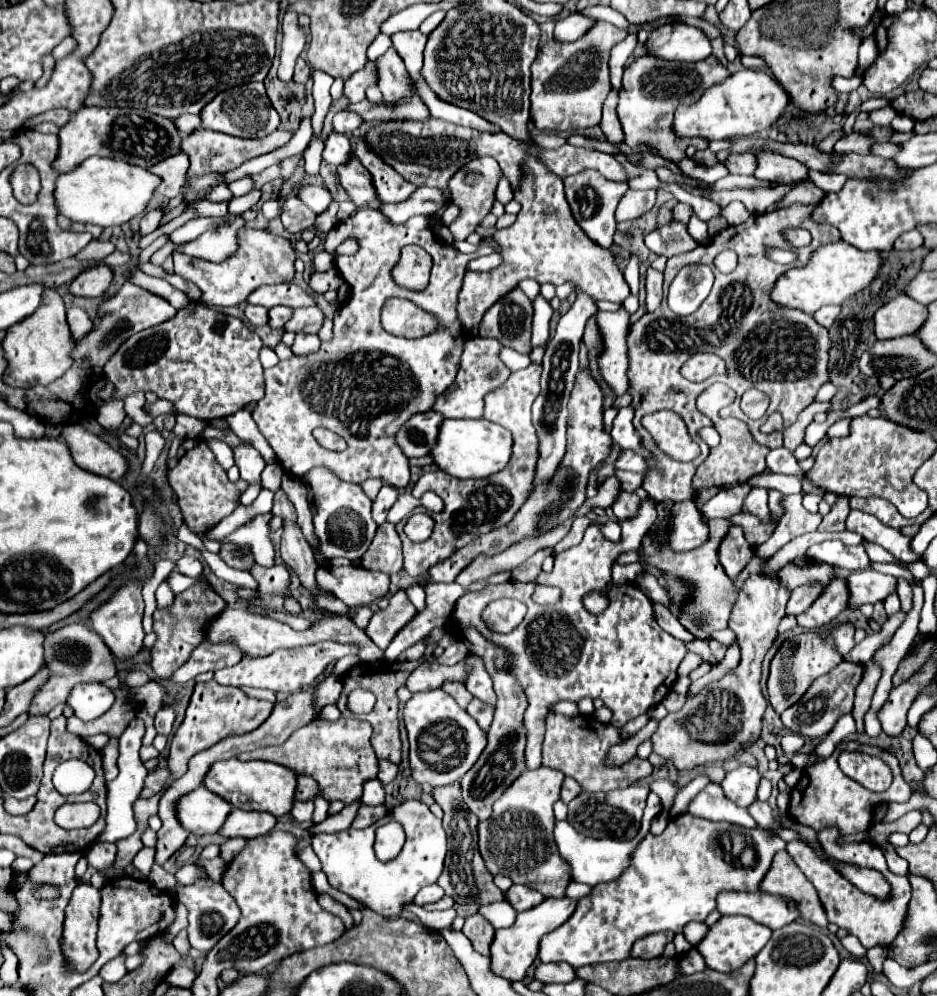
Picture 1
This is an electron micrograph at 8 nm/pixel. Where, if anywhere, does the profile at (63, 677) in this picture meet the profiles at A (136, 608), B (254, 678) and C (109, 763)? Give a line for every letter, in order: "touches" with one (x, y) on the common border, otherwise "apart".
A: touches (100, 638)
B: apart
C: apart

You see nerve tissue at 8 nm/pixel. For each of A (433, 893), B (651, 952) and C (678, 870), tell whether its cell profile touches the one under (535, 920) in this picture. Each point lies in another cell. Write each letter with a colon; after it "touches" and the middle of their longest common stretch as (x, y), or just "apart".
A: apart
B: apart
C: touches (554, 929)

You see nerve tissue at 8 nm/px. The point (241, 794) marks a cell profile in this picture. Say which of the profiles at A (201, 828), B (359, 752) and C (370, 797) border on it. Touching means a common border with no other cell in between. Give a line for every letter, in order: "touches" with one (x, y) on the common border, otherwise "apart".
A: touches (219, 795)
B: touches (269, 761)
C: apart

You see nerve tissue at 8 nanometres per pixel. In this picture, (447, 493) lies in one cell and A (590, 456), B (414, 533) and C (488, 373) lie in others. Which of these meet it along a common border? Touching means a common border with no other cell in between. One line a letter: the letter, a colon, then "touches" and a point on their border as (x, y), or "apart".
A: touches (479, 536)
B: touches (423, 540)
C: touches (491, 392)

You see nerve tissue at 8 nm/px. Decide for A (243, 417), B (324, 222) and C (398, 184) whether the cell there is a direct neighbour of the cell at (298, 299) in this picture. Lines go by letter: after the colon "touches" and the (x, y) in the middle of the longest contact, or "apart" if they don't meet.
A: apart
B: apart
C: apart

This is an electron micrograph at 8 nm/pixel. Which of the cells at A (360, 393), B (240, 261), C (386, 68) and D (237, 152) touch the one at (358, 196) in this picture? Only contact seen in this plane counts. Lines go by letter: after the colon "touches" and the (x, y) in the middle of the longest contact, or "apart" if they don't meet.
A: touches (364, 205)
B: apart
C: apart
D: apart

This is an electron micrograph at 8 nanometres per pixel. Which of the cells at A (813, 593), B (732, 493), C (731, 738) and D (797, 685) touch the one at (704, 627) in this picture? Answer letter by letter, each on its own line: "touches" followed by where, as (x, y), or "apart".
A: apart
B: touches (718, 518)
C: touches (731, 608)
D: apart

